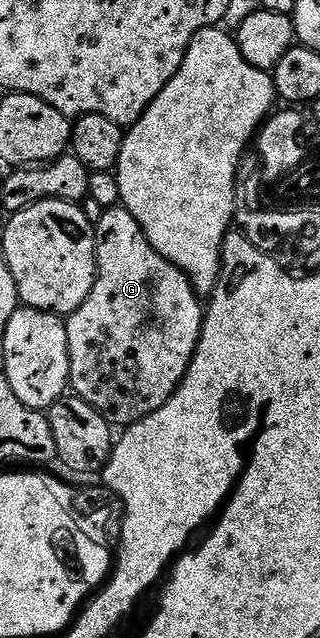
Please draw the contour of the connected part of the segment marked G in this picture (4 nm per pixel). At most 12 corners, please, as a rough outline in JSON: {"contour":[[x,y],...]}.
{"contour":[[125,208],[65,319],[69,389],[125,428],[184,380],[204,306]]}

